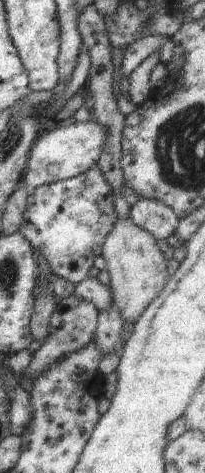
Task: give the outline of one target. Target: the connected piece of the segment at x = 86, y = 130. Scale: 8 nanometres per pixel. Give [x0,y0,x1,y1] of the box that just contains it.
[22,120,108,188]

